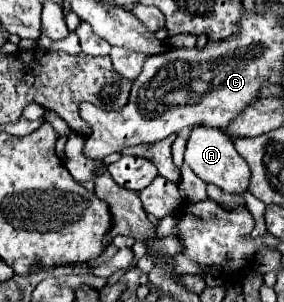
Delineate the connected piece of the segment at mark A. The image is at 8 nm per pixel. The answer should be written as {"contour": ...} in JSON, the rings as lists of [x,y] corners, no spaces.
{"contour":[[[201,124],[195,126],[195,128],[191,130],[189,140],[187,140],[185,164],[189,164],[191,170],[193,170],[203,182],[211,182],[211,184],[223,188],[225,192],[241,194],[241,192],[247,190],[247,186],[249,186],[249,166],[247,166],[247,162],[237,154],[231,136],[225,134],[225,130],[221,130],[221,128],[201,126]]]}

